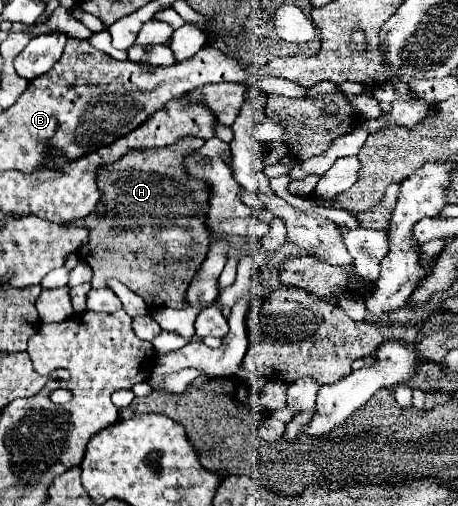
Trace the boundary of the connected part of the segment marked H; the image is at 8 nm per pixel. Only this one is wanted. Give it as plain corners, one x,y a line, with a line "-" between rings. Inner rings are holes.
187,138
185,142
177,142
177,146
165,146
161,150
133,150
133,154
127,154
125,158
121,158
121,162
115,162
113,166
109,166
109,170
105,170
105,174
101,174
101,190
105,190
103,200
109,206
107,218
91,214
89,218
75,222
93,230
89,244
79,250
81,262
89,264
93,270
93,288
105,288
109,278
117,278
137,296
141,296
151,310
181,310
187,306
189,282
207,256
209,230
205,226
205,218
209,212
211,190
205,180
195,180
185,172
183,160
187,154
197,152
203,144
203,140
-
173,262
183,262
187,268
173,268

